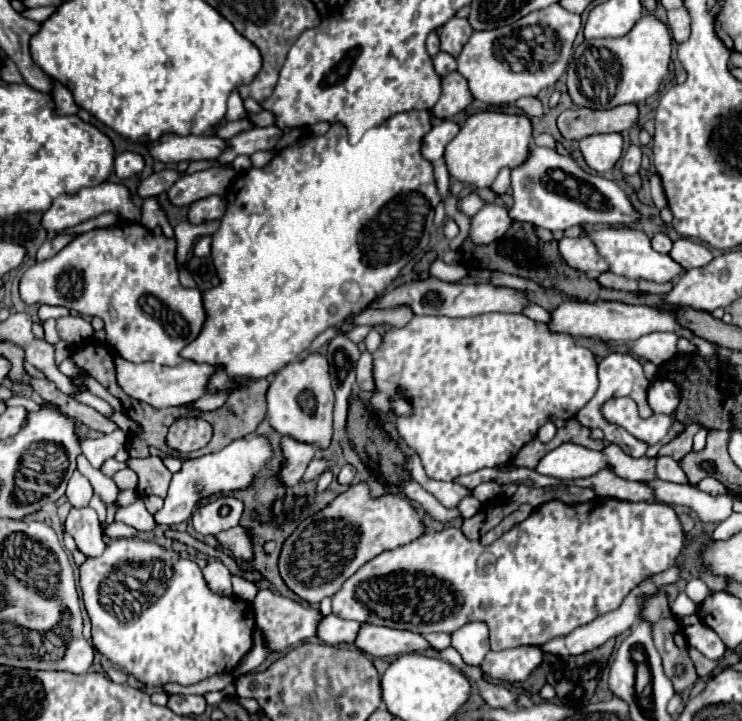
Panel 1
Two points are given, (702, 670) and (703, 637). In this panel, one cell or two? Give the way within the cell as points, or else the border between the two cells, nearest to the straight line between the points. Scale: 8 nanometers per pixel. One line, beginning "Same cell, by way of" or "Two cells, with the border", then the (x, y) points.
Two cells, with the border (688, 647), (696, 648), (697, 650), (699, 650), (699, 652), (701, 652), (701, 654), (704, 654), (707, 658), (719, 659), (720, 661)

